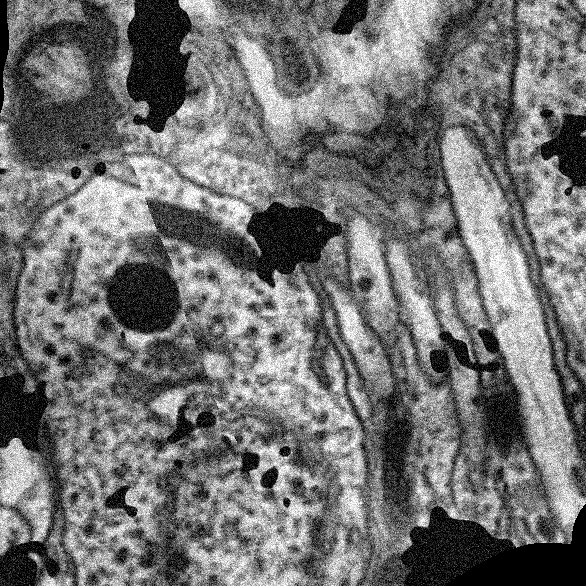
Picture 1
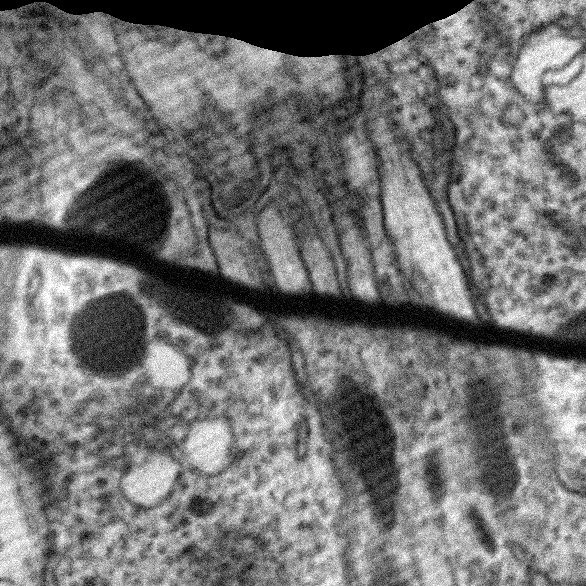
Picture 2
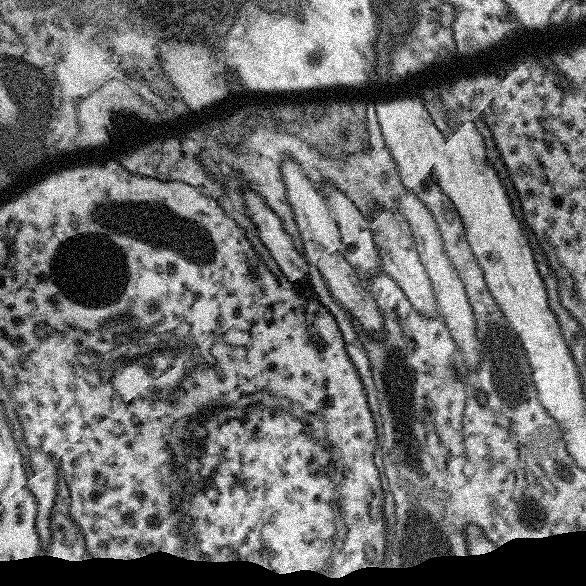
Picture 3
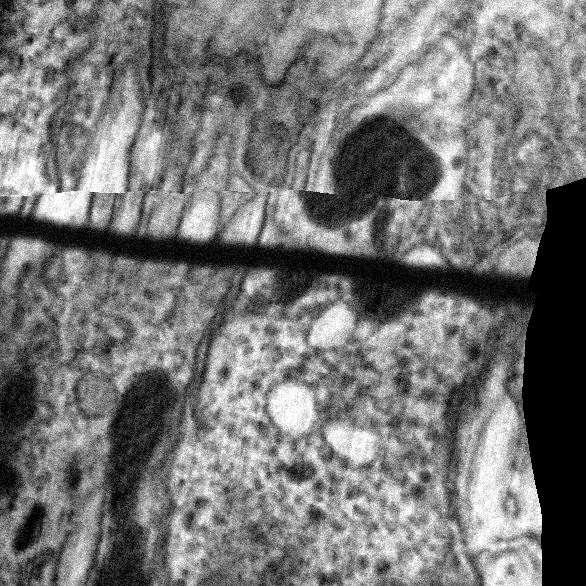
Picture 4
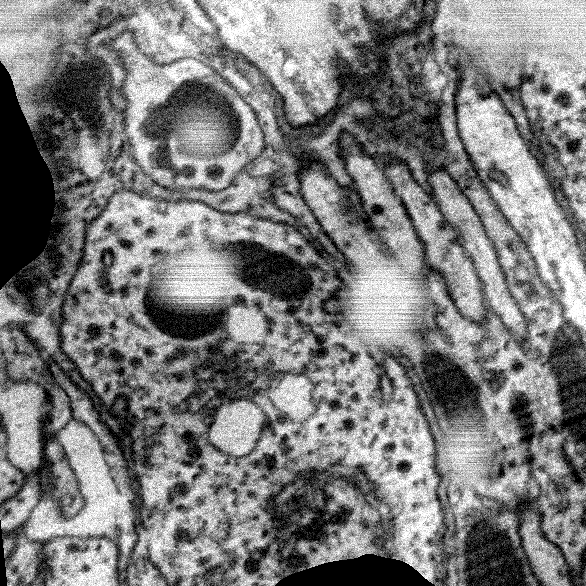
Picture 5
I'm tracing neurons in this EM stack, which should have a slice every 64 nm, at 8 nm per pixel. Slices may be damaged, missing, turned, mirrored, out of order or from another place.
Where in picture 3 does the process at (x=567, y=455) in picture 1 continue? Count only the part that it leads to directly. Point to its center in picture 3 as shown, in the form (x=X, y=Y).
(x=458, y=156)

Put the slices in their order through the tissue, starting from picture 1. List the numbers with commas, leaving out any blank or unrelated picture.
1, 3, 5, 2, 4

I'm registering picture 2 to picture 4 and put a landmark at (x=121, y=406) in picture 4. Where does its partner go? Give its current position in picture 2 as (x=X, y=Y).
(x=380, y=407)

